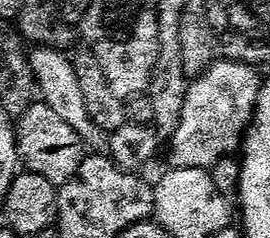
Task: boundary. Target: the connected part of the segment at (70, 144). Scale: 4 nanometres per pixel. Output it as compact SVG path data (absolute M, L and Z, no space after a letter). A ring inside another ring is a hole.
M34 103L23 115L17 116L16 138L21 166L40 177L48 177L48 181L55 183L59 189L72 181L80 169L84 158L84 140L78 136L76 129L72 129L72 125L68 125L68 121L63 121L46 103Z

